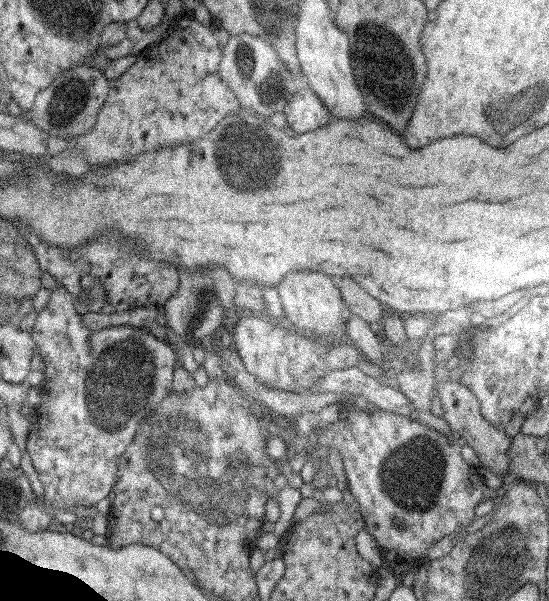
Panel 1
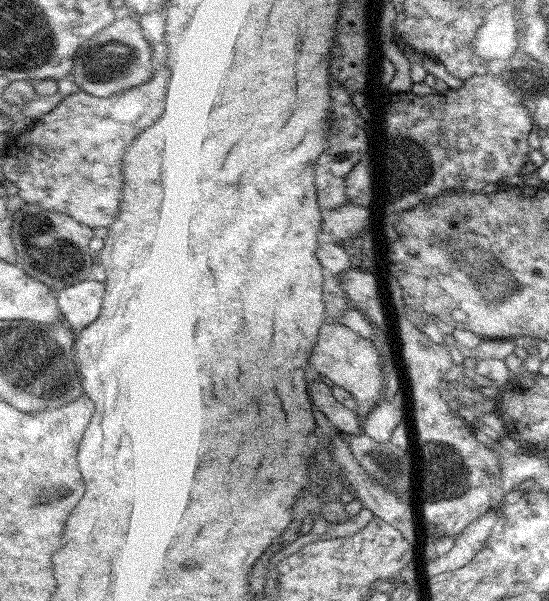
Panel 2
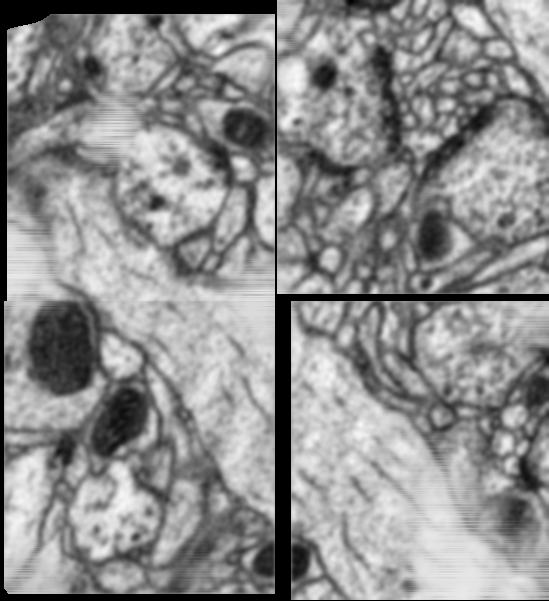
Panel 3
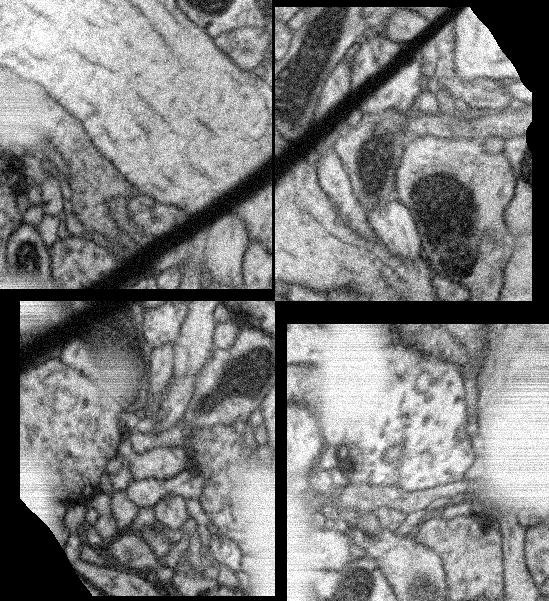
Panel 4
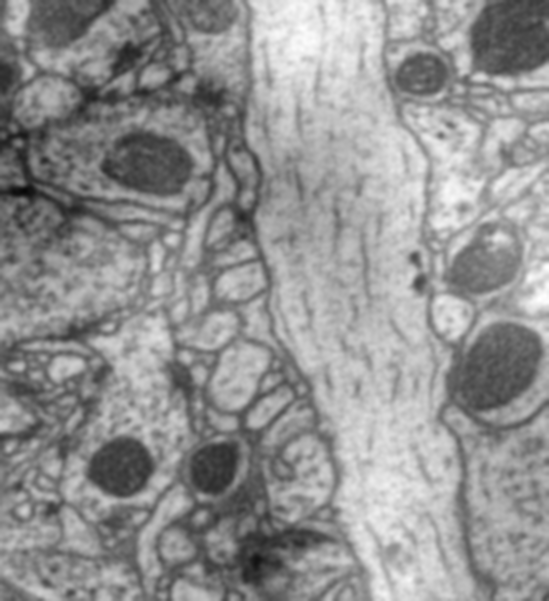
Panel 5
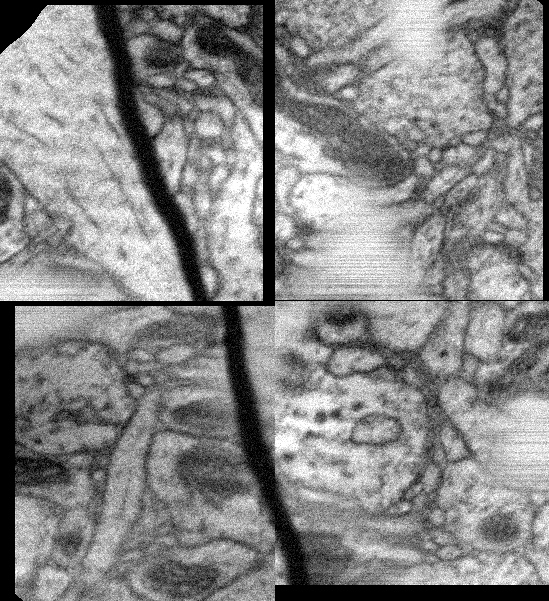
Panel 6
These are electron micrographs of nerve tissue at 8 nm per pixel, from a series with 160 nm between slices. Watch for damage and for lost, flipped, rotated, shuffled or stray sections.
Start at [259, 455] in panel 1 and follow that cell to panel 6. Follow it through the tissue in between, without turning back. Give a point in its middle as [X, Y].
[434, 87]

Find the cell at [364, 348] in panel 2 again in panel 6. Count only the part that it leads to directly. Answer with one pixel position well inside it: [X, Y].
[405, 312]

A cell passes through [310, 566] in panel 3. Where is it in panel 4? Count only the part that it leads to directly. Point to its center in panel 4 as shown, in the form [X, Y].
[247, 47]

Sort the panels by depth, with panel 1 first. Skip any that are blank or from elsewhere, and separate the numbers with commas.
1, 2, 5, 3, 4, 6

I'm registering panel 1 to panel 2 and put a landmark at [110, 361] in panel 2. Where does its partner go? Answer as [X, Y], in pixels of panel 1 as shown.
[369, 162]

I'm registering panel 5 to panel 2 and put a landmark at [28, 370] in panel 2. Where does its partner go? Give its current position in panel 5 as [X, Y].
[516, 372]

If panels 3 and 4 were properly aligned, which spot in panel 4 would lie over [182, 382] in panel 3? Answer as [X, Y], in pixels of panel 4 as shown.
[322, 184]

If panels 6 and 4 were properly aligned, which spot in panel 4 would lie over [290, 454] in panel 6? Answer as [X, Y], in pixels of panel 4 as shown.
[430, 370]

